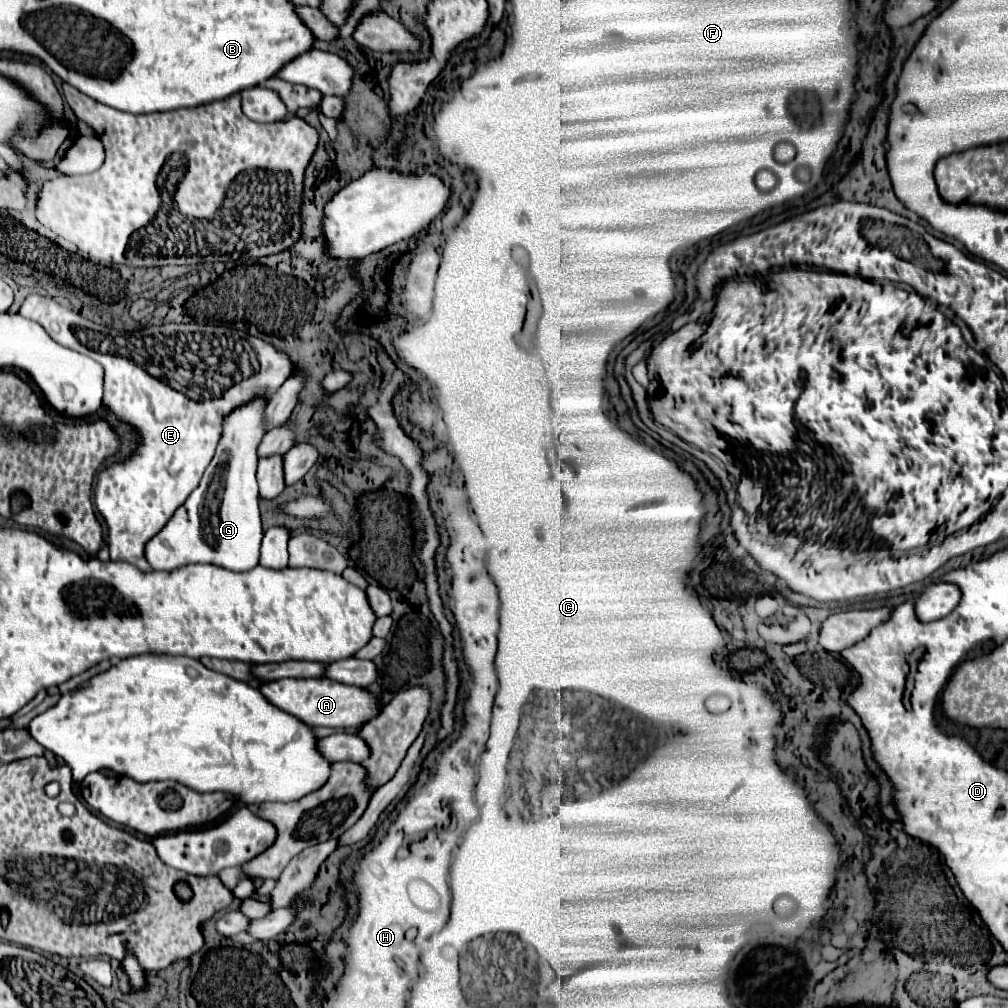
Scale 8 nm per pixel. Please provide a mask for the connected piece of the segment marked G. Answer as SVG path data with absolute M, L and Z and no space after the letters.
M254 396L224 416L222 438L200 486L176 510L168 526L148 542L146 558L156 570L176 570L188 564L216 564L228 570L252 570L260 562L262 520L258 506L258 446L266 436L268 398Z

